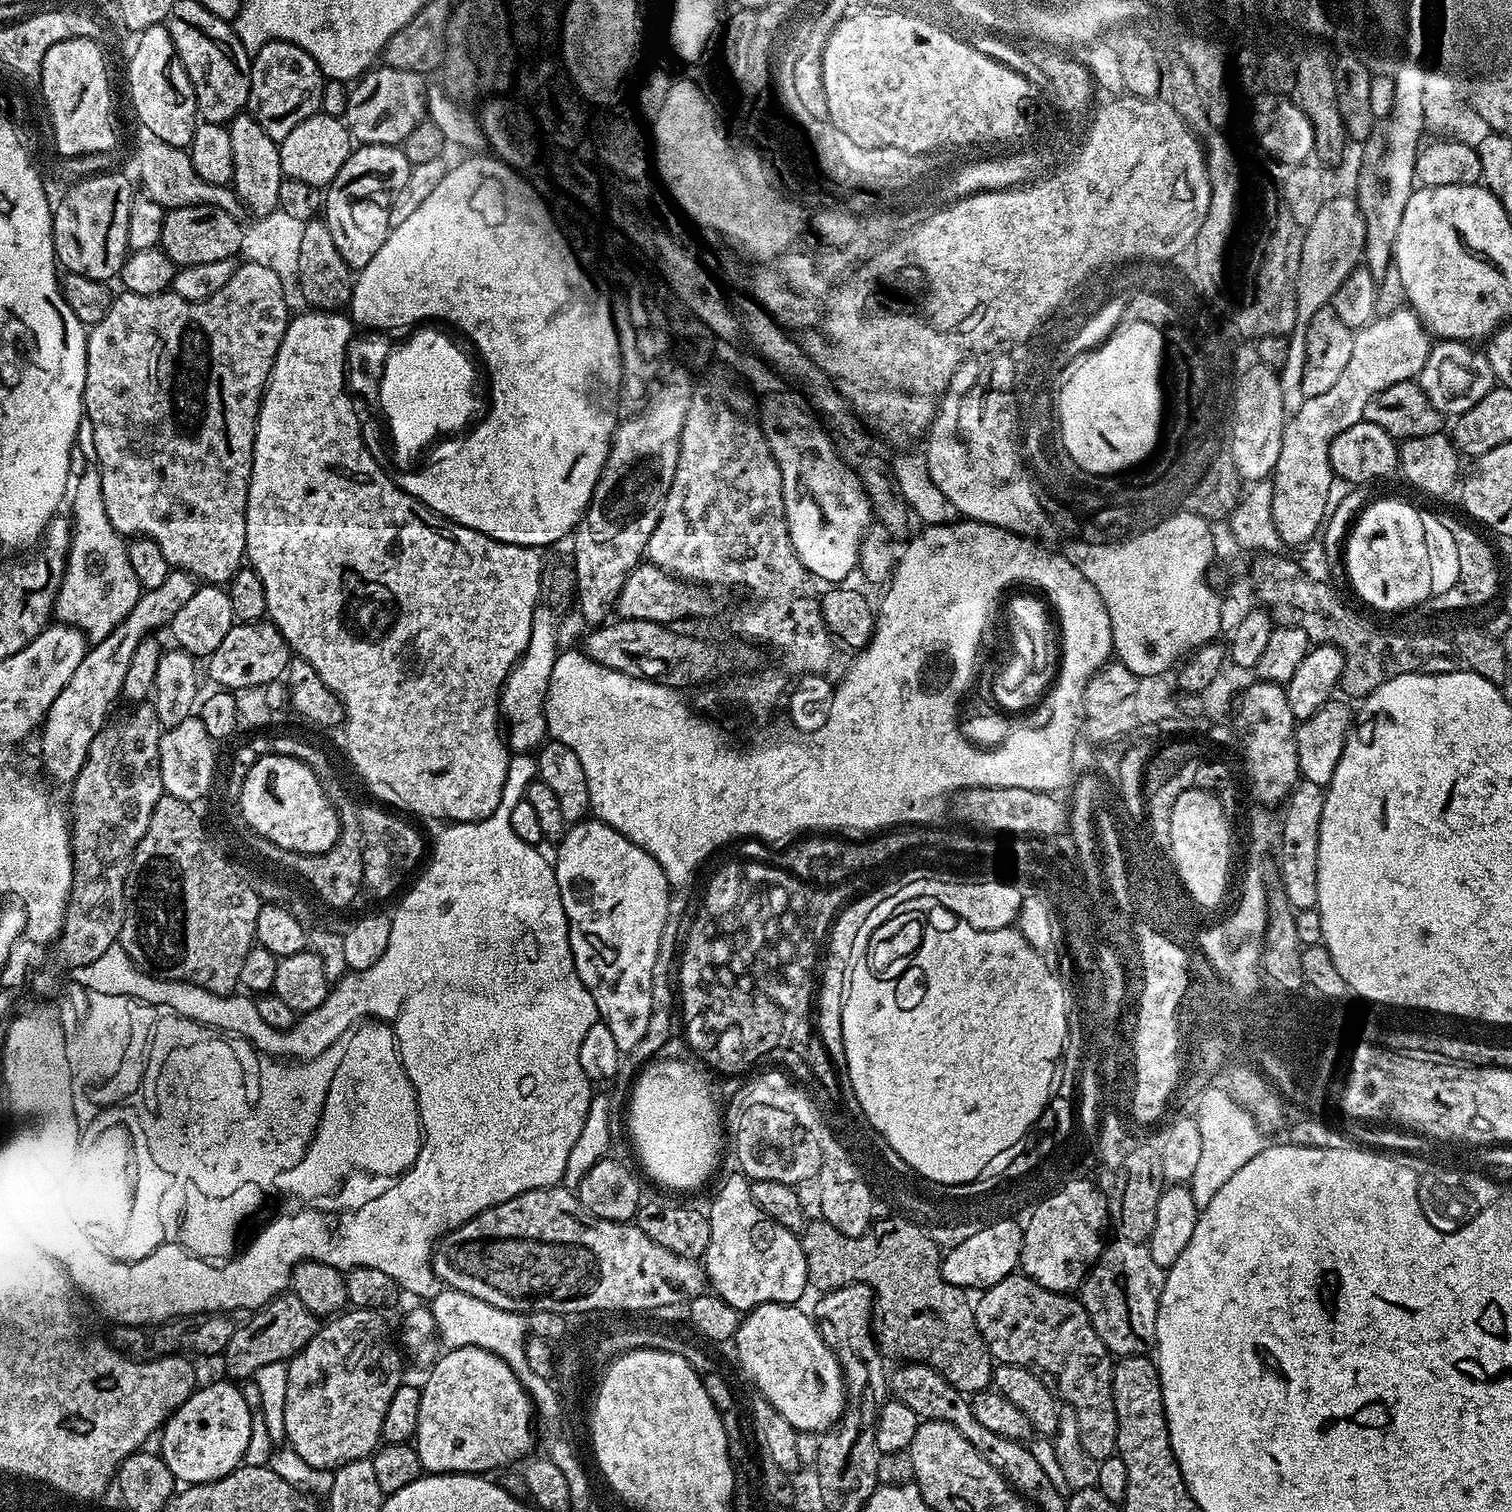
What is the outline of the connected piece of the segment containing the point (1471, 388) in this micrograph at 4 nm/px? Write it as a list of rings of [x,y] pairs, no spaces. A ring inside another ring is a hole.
[[[1440,340],[1433,343],[1432,350],[1422,366],[1418,383],[1430,402],[1445,418],[1461,416],[1470,406],[1478,406],[1486,394],[1497,387],[1498,381],[1483,351],[1471,343],[1460,340]]]

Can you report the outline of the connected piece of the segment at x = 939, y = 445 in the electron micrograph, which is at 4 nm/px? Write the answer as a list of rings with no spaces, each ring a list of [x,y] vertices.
[[[979,359],[964,360],[958,370],[950,378],[948,388],[940,397],[940,406],[936,409],[936,417],[932,419],[926,433],[928,445],[922,448],[923,456],[930,470],[934,485],[942,490],[952,506],[965,521],[978,524],[992,524],[996,528],[1004,528],[1016,533],[1020,538],[1036,538],[1046,525],[1046,517],[1036,497],[1035,487],[1022,480],[995,484],[992,480],[983,480],[978,469],[972,465],[973,457],[964,443],[958,426],[958,408],[962,406],[962,398],[966,398],[966,390],[978,382],[978,374],[982,367]]]

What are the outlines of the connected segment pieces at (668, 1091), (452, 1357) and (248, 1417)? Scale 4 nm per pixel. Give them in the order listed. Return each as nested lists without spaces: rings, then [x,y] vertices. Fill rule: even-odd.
[[[651,1064],[645,1065],[631,1090],[634,1094],[634,1108],[632,1108],[632,1128],[642,1152],[642,1158],[648,1170],[658,1178],[658,1186],[672,1190],[690,1190],[700,1187],[714,1172],[720,1160],[722,1144],[716,1140],[712,1110],[714,1110],[714,1094],[690,1068],[682,1064],[660,1064],[653,1068]],[[682,1102],[688,1102],[686,1110],[682,1110]],[[690,1124],[692,1128],[684,1128]]]
[[[460,1348],[447,1350],[431,1365],[428,1381],[420,1388],[420,1405],[418,1406],[418,1426],[414,1437],[414,1447],[422,1462],[424,1472],[428,1474],[484,1474],[487,1468],[491,1470],[505,1469],[523,1461],[533,1451],[532,1448],[532,1418],[534,1420],[533,1400],[522,1382],[516,1377],[514,1370],[490,1350],[478,1348]]]
[[[224,1378],[216,1384],[197,1387],[190,1399],[168,1417],[159,1433],[159,1455],[164,1457],[170,1474],[174,1474],[181,1485],[220,1480],[241,1467],[243,1456],[252,1444],[254,1412],[248,1409],[247,1398],[235,1387],[239,1388]]]

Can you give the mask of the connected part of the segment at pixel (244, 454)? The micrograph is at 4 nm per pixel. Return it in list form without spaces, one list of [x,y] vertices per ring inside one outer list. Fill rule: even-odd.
[[[244,262],[237,267],[236,273],[230,278],[230,282],[226,282],[226,286],[222,286],[222,290],[218,290],[218,294],[214,294],[208,300],[183,300],[182,298],[178,298],[175,292],[171,290],[159,292],[157,296],[143,296],[142,294],[121,291],[119,293],[120,297],[117,295],[115,299],[111,301],[105,317],[97,324],[89,327],[86,332],[88,345],[86,346],[84,415],[86,417],[87,427],[88,424],[92,427],[92,448],[96,451],[96,459],[94,460],[101,472],[102,495],[106,506],[106,514],[109,516],[114,530],[119,532],[120,536],[124,538],[136,538],[141,536],[153,540],[158,546],[158,550],[162,550],[162,554],[166,558],[168,565],[173,569],[181,572],[191,572],[193,576],[212,586],[227,585],[232,575],[242,567],[246,560],[246,502],[248,501],[248,487],[250,486],[250,474],[252,473],[252,451],[254,450],[254,438],[256,437],[256,416],[260,412],[260,402],[264,398],[268,375],[272,372],[272,367],[276,361],[276,355],[278,354],[278,346],[282,342],[284,332],[288,328],[288,321],[290,319],[288,300],[284,297],[284,283],[285,281],[282,277],[274,270],[270,270],[269,267]]]

